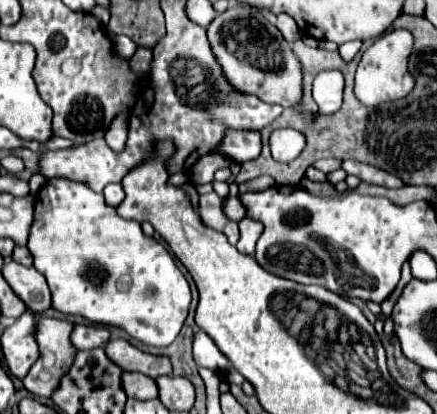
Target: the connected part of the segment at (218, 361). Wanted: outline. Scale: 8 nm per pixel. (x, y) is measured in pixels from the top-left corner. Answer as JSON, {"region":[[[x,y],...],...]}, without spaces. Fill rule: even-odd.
{"region":[[[199,331],[195,335],[195,341],[193,341],[193,355],[195,355],[195,363],[201,365],[201,367],[207,367],[211,371],[227,371],[231,365],[229,365],[229,359],[217,349],[217,345],[213,343],[213,339]]]}

